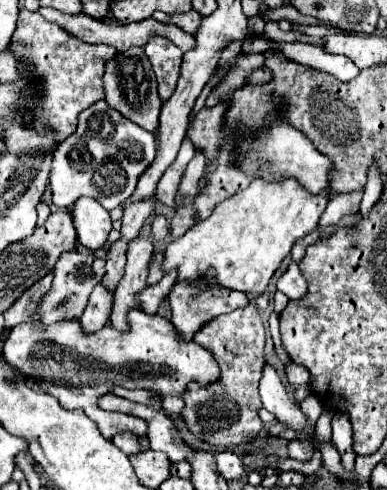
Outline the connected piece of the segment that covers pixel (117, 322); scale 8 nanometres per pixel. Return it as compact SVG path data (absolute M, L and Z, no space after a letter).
M142 235L128 243L128 261L126 261L126 273L116 289L116 301L112 309L112 325L118 331L128 329L128 309L140 309L140 303L136 301L136 295L146 287L148 267L152 261L152 243Z

